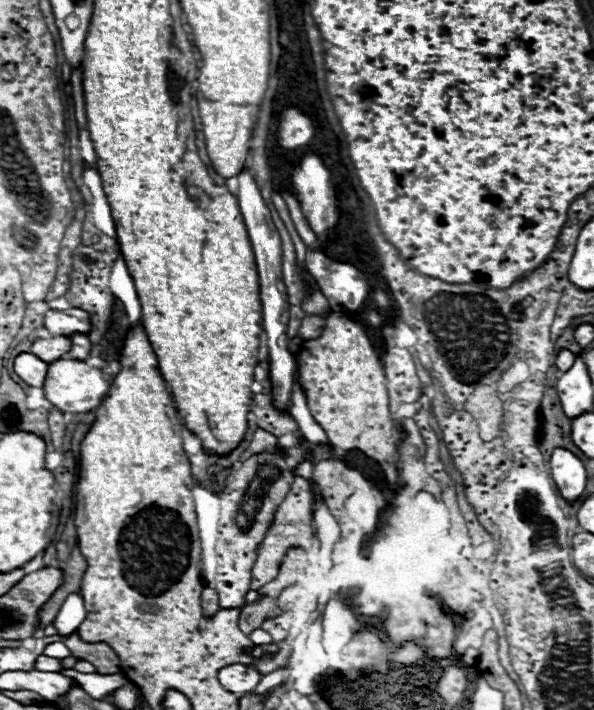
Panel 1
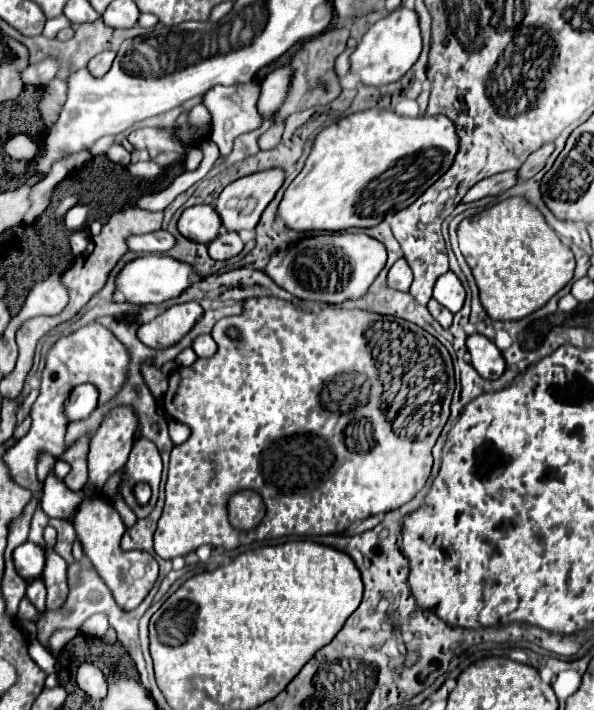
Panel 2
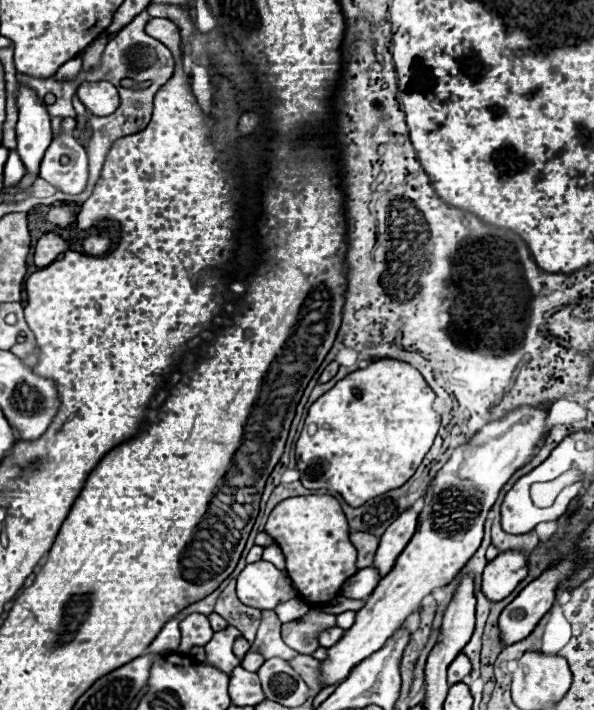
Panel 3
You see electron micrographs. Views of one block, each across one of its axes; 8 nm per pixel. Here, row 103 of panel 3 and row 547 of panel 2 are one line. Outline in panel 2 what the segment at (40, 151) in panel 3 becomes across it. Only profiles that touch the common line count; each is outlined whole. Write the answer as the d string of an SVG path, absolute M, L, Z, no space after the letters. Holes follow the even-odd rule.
M24 542L14 550L14 564L16 572L22 578L38 578L44 568L44 548Z

